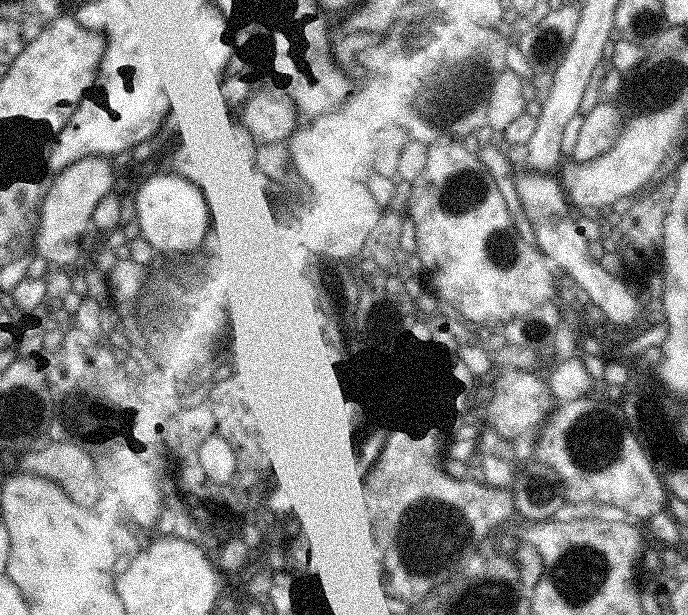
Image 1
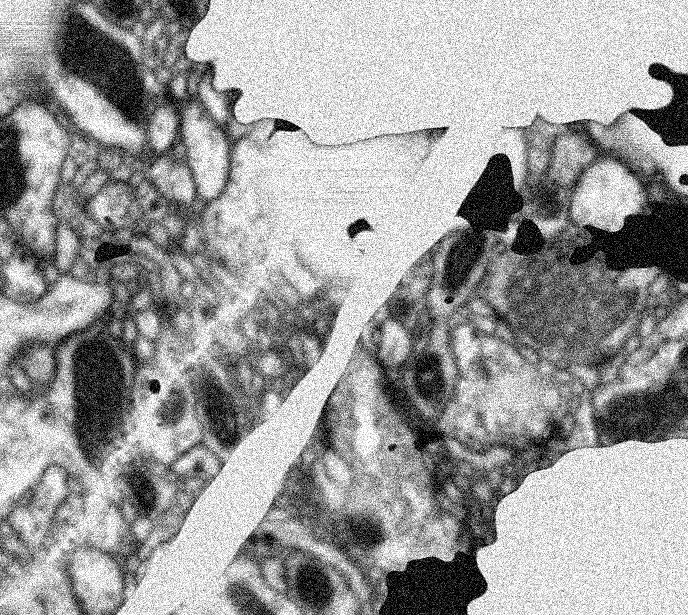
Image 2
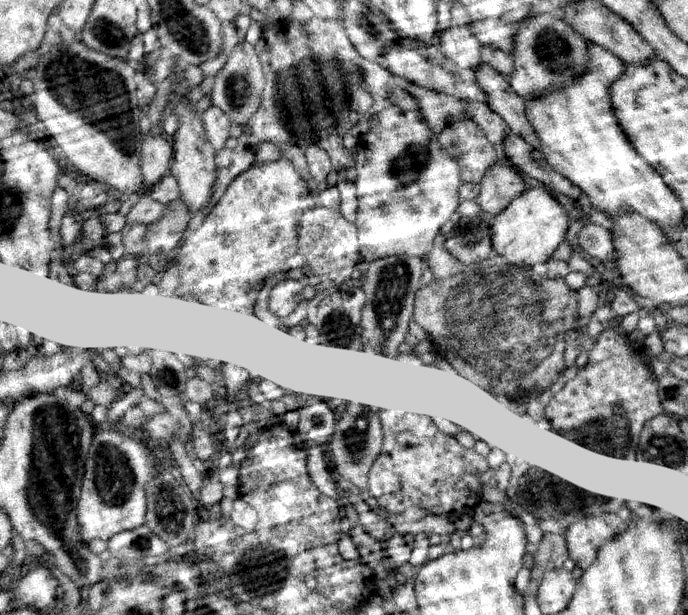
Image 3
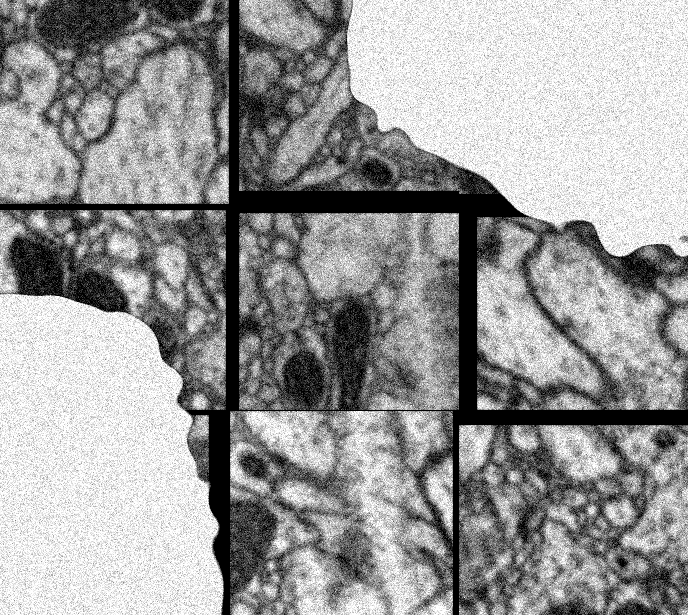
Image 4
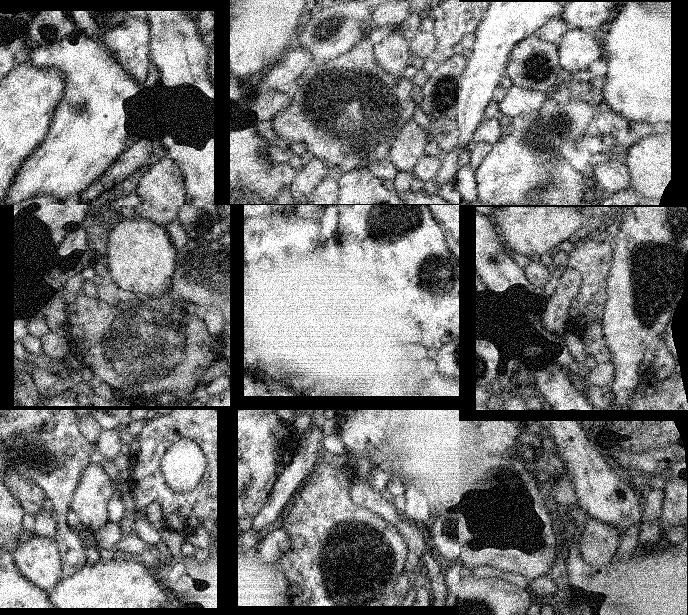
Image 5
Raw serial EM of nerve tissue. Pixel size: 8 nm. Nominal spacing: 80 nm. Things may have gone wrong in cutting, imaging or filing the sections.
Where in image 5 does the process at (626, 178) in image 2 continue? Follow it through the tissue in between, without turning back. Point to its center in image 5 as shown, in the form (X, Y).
(140, 259)

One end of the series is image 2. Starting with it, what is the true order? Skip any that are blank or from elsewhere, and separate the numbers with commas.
2, 3, 4, 1, 5

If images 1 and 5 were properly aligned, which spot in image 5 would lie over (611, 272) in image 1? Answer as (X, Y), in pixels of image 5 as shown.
(552, 311)

